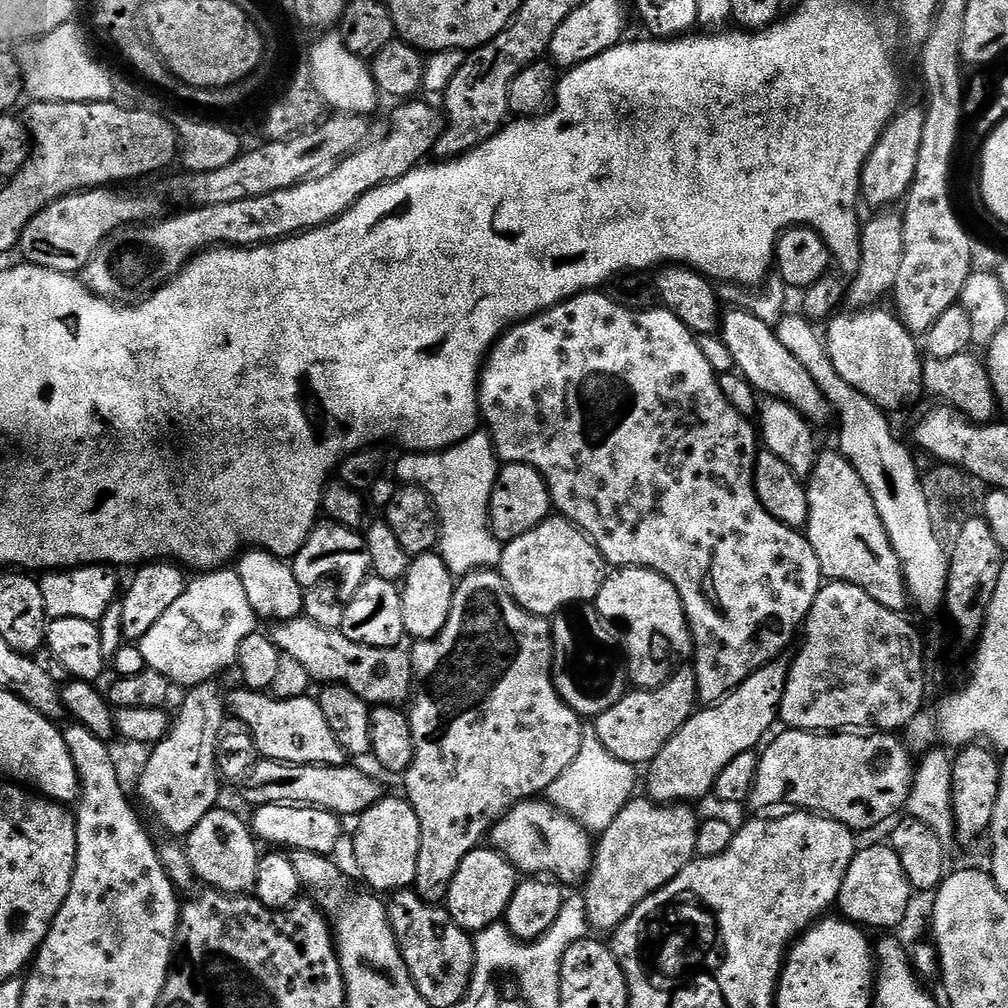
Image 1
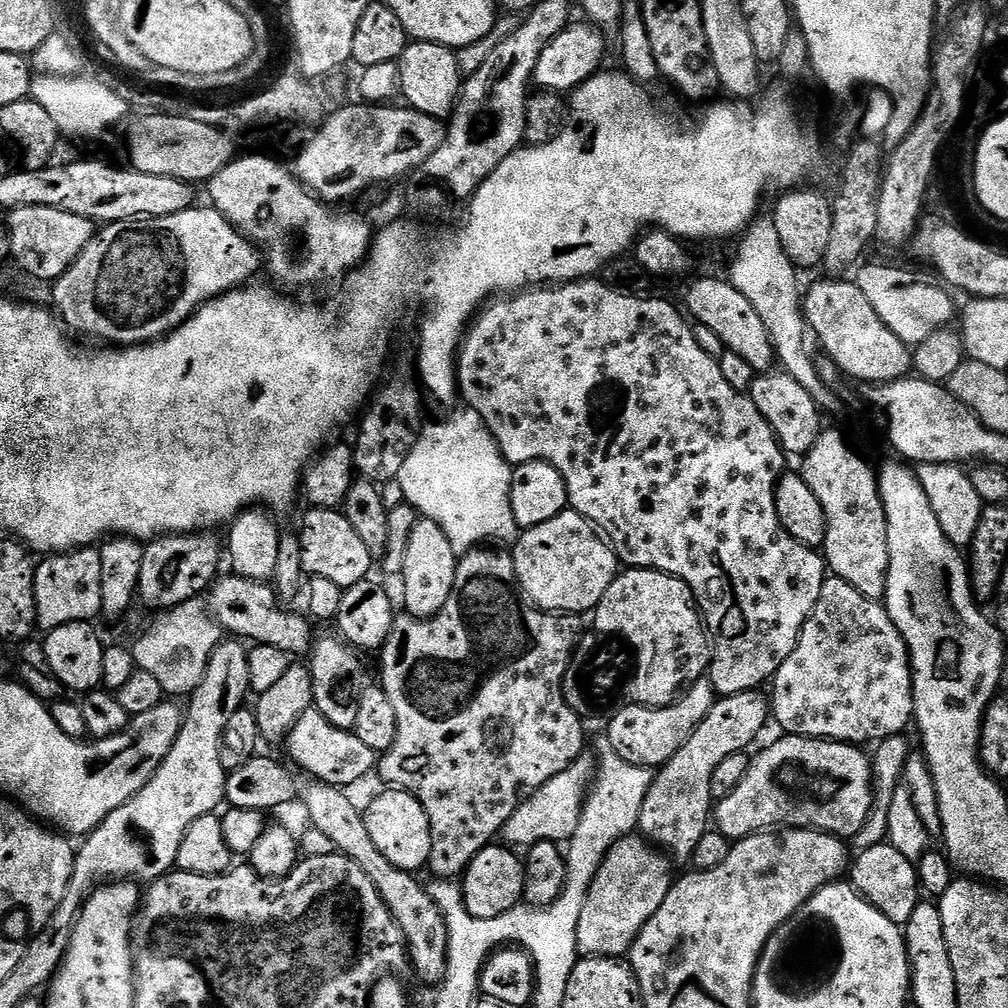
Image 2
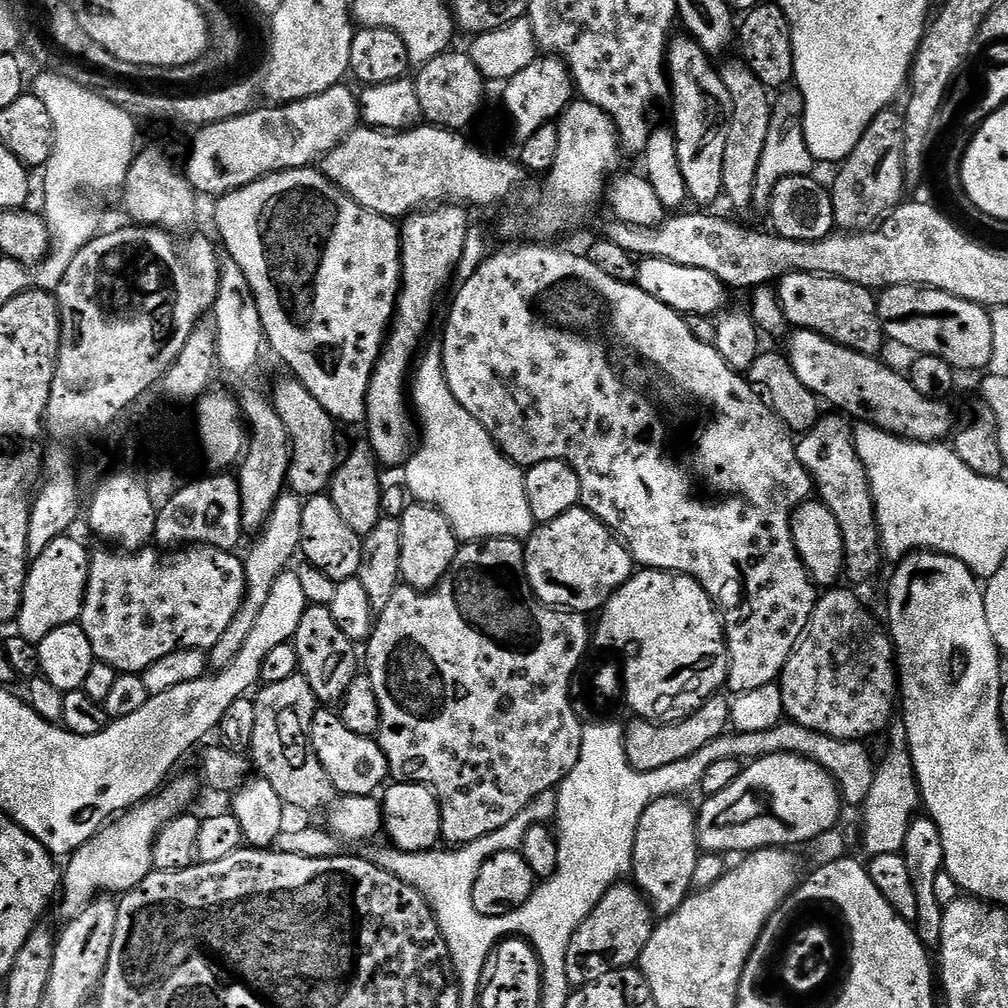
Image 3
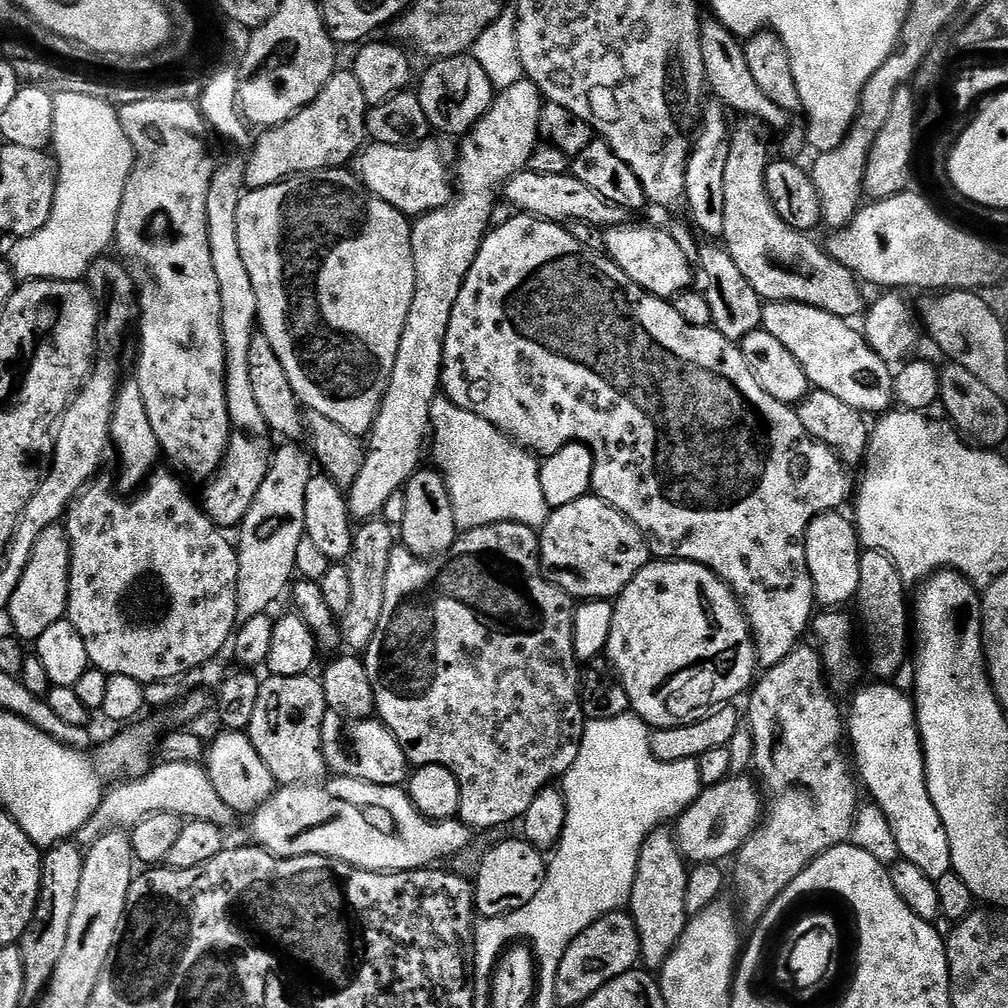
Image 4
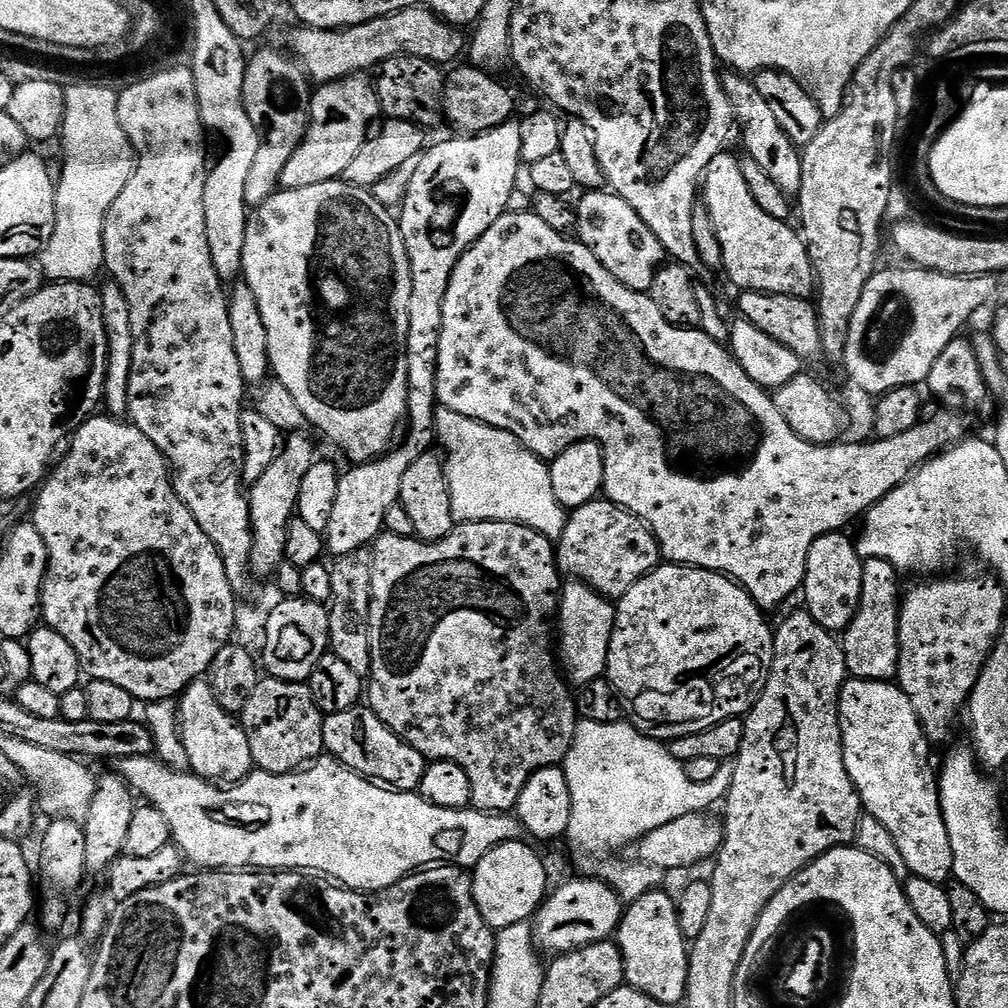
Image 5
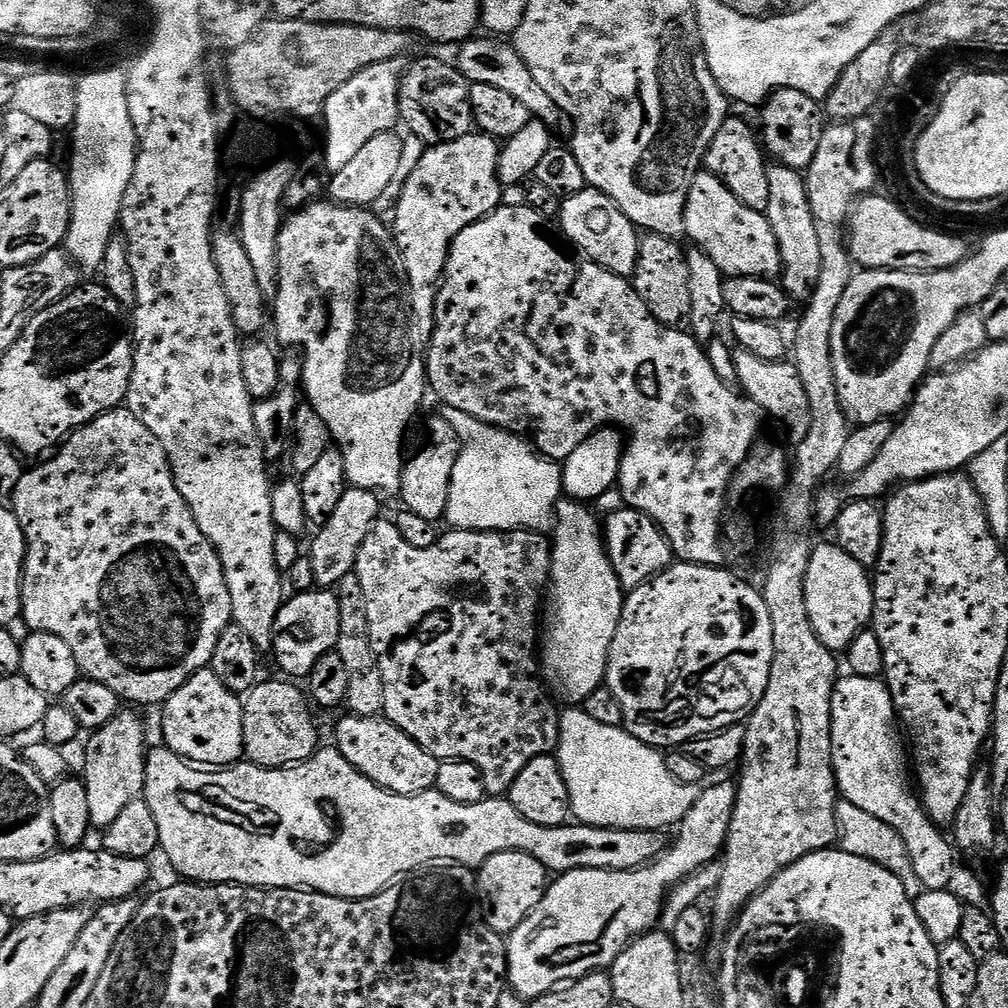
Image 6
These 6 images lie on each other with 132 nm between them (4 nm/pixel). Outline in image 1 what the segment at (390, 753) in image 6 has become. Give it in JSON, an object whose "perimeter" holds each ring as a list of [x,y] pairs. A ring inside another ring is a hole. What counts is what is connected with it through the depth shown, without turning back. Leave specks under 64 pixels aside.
{"perimeter":[[[239,690],[231,693],[230,712],[237,716],[239,723],[247,728],[256,739],[257,753],[263,759],[277,760],[283,764],[329,764],[338,766],[345,763],[346,754],[334,738],[334,730],[322,715],[319,699],[305,694],[289,700],[278,700],[268,692]]]}

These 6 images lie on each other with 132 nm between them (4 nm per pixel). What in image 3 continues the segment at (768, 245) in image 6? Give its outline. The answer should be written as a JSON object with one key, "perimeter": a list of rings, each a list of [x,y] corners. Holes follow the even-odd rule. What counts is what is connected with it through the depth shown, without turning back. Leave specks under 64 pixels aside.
{"perimeter":[[[736,60],[720,68],[722,82],[726,82],[726,90],[730,90],[732,95],[730,135],[726,138],[726,154],[722,162],[723,195],[726,200],[728,196],[734,207],[751,209],[752,191],[758,174],[758,158],[762,158],[762,146],[766,146],[766,133],[770,130],[772,100],[769,89],[748,69],[747,64]],[[791,272],[778,280],[778,295],[784,311],[785,321],[796,328],[808,328],[811,332],[822,334],[827,340],[838,342],[855,352],[876,356],[879,348],[886,344],[884,330],[877,316],[877,297],[869,289],[854,282],[839,280],[833,276],[811,276],[801,272]]]}

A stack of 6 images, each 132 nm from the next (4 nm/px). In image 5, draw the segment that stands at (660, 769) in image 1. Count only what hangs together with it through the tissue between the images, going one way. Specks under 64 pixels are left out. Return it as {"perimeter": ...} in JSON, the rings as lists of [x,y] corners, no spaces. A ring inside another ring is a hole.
{"perimeter":[[[664,890],[642,894],[636,901],[625,907],[620,918],[620,927],[616,930],[615,943],[620,945],[620,953],[624,959],[624,979],[627,987],[636,988],[642,994],[654,998],[662,1006],[668,1004],[683,1005],[686,1000],[688,985],[688,950],[689,941],[684,939],[682,926],[678,926],[678,910],[676,900],[668,897]]]}

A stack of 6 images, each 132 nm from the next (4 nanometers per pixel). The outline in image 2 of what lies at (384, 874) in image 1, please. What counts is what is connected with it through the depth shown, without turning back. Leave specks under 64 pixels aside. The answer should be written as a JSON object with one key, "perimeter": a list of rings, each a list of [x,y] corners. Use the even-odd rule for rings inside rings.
{"perimeter":[[[389,787],[388,792],[380,792],[368,808],[363,809],[366,830],[370,830],[370,839],[386,862],[394,862],[402,870],[413,874],[427,869],[430,858],[430,818],[426,818],[426,810],[422,810],[422,802],[414,798],[402,788]]]}

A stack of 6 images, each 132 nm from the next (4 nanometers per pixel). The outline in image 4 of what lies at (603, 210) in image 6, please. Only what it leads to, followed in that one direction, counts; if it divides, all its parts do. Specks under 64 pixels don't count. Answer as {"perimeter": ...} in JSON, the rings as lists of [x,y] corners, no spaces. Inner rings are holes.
{"perimeter":[[[636,224],[633,228],[629,226],[617,226],[607,229],[604,236],[604,246],[606,249],[607,259],[619,266],[622,274],[626,274],[628,283],[641,288],[644,292],[649,292],[652,296],[656,296],[660,300],[671,301],[682,292],[689,291],[694,284],[694,268],[689,263],[686,254],[682,254],[682,250],[675,245],[674,238],[668,230],[664,228],[643,228],[642,225]]]}

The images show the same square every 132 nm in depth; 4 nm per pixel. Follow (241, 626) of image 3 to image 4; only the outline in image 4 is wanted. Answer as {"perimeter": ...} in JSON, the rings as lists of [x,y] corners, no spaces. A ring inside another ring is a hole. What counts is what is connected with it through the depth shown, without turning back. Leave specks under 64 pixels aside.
{"perimeter":[[[284,446],[271,457],[266,478],[262,478],[262,486],[254,494],[254,502],[246,514],[246,518],[238,526],[240,544],[236,548],[236,619],[258,620],[280,595],[289,591],[296,576],[295,555],[298,554],[298,542],[306,539],[306,482],[314,475],[314,464],[309,453],[300,446]]]}

